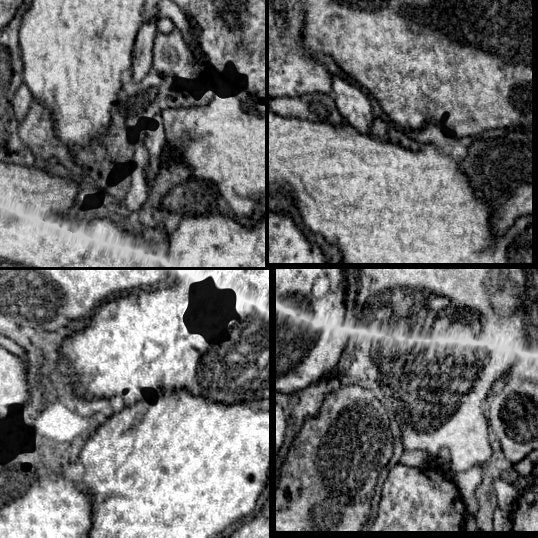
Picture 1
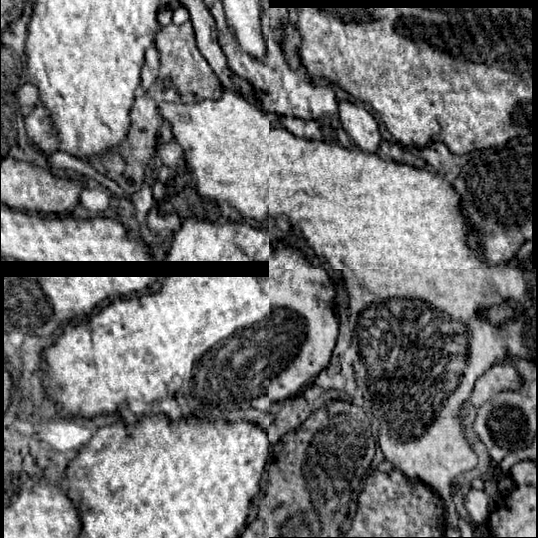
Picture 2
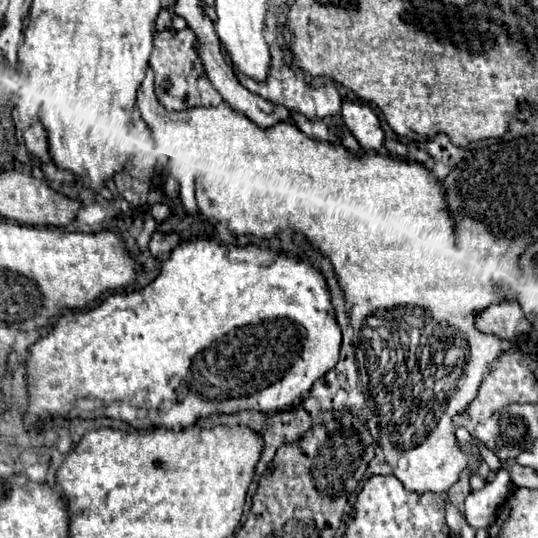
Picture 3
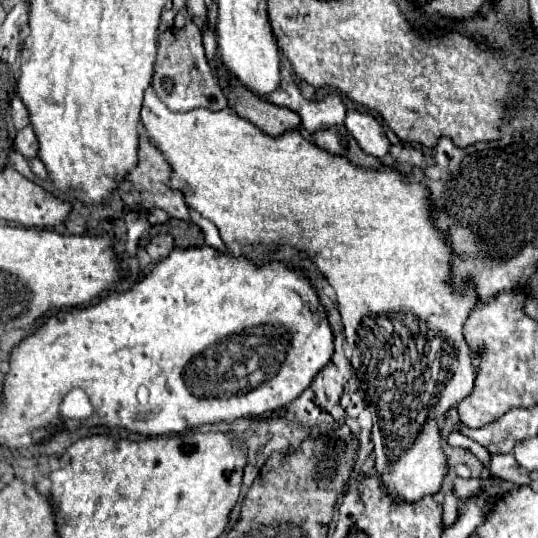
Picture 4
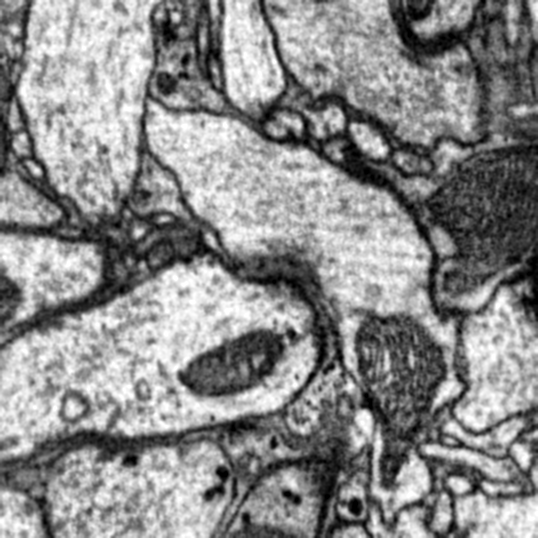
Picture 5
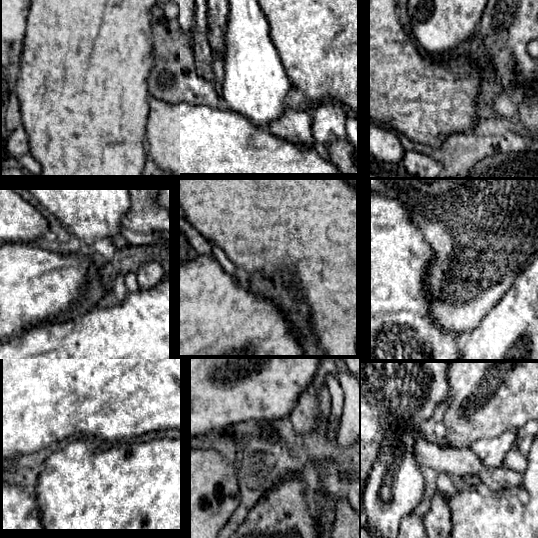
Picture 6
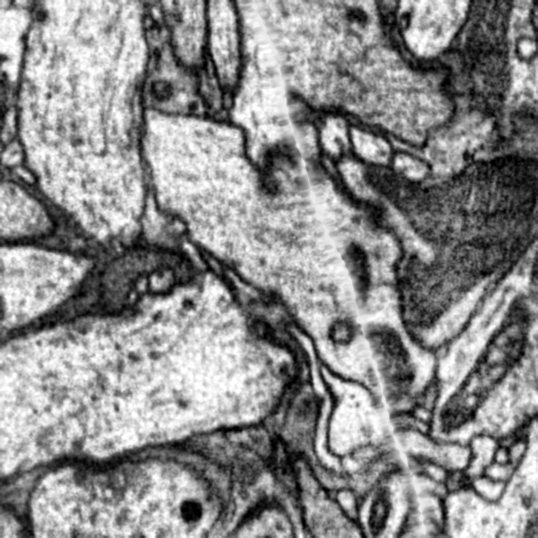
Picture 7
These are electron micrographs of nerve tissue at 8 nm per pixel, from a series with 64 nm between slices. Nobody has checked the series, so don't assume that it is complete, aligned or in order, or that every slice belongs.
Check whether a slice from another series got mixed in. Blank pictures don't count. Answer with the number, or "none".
none

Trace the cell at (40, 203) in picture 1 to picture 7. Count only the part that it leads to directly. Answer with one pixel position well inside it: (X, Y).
(5, 211)

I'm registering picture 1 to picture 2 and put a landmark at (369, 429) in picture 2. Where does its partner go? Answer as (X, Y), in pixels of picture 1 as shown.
(382, 425)

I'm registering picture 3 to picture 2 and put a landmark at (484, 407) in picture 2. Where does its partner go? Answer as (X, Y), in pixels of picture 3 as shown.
(489, 410)

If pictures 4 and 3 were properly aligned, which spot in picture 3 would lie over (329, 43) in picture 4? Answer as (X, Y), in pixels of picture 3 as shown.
(326, 42)

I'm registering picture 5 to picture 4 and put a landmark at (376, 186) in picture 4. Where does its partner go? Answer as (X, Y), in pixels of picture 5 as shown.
(376, 186)

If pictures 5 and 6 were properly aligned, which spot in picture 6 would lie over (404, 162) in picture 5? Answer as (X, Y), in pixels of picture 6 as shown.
(414, 160)

